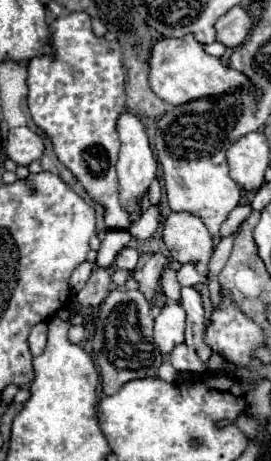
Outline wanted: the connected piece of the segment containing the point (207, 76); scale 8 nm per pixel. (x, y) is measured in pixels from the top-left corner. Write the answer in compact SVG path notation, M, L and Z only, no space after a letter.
M194 36L182 38L160 38L154 42L148 58L148 82L152 92L172 106L180 106L188 100L196 100L200 96L222 96L226 92L234 92L238 86L248 86L250 80L236 70L226 68L220 58L208 56L202 50L202 44L196 42Z

